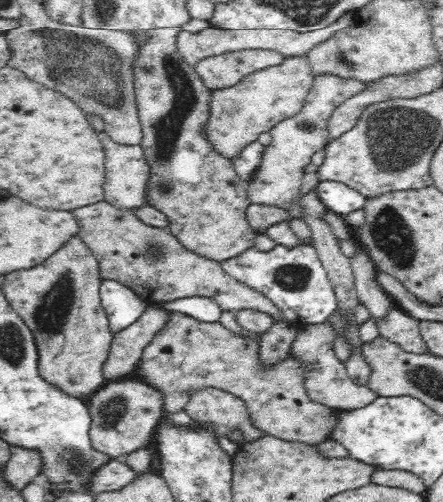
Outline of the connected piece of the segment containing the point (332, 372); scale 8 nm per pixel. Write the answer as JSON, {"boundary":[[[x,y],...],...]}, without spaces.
{"boundary":[[[329,323],[305,325],[296,334],[291,343],[289,353],[297,357],[301,363],[305,363],[308,374],[305,378],[305,387],[307,395],[311,401],[327,405],[332,409],[341,409],[343,411],[355,410],[362,406],[371,404],[379,396],[366,386],[361,386],[350,379],[347,374],[346,366],[335,356],[332,348],[335,339],[335,330]]]}

